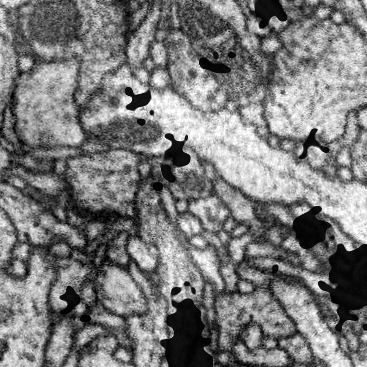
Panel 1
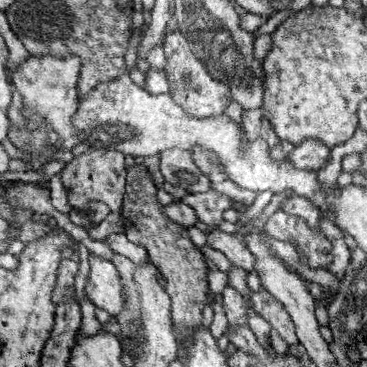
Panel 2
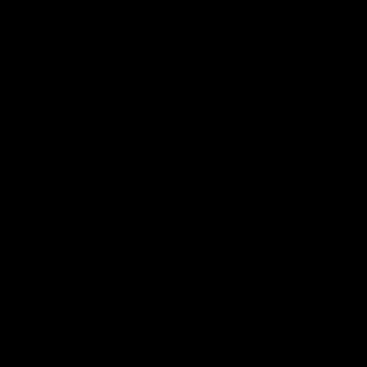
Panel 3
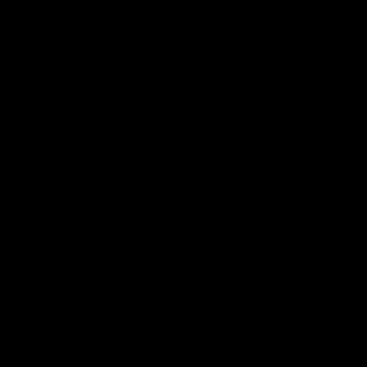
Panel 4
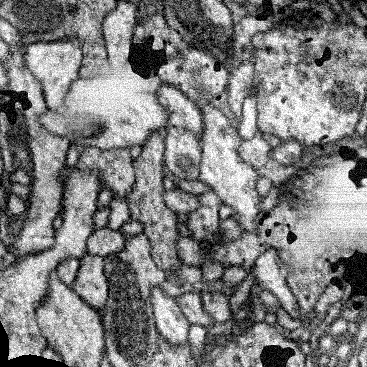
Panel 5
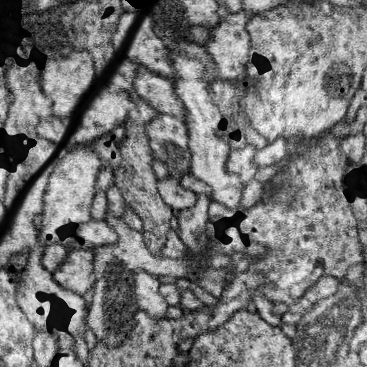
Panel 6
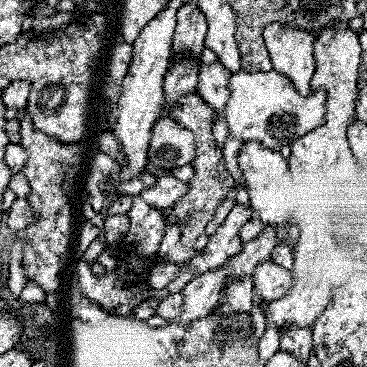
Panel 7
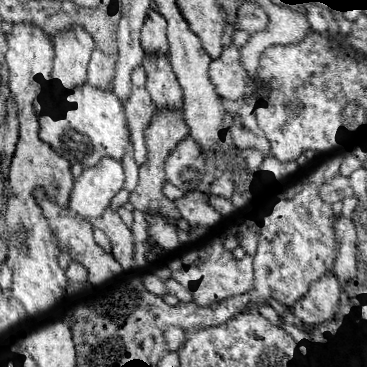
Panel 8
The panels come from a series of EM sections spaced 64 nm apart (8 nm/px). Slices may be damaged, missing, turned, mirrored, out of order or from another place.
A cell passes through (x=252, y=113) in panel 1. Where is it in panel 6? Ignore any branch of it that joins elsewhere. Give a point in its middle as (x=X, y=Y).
(x=243, y=162)

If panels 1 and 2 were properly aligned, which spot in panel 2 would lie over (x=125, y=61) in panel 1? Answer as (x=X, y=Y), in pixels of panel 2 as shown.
(x=127, y=69)

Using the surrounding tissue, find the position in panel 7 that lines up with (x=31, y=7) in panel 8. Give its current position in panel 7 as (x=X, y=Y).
(x=335, y=0)

